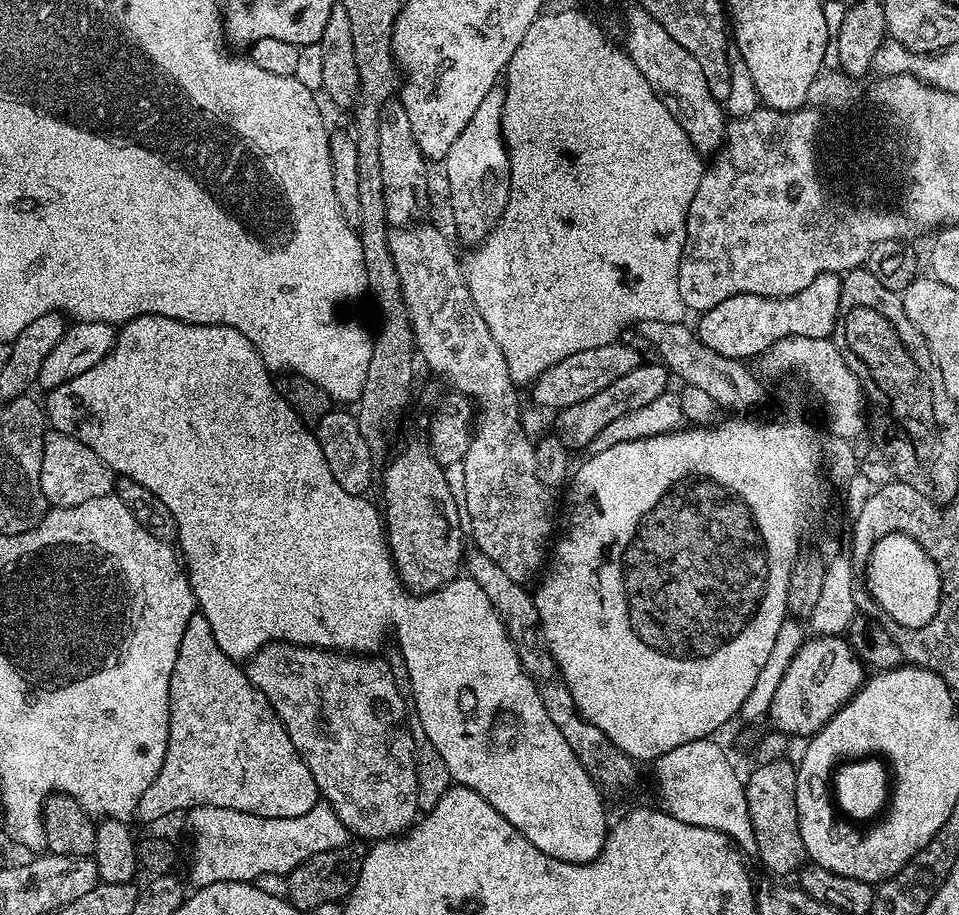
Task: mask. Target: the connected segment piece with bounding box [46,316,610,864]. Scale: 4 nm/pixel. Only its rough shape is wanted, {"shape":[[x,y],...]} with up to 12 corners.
{"shape":[[139,316],[46,420],[158,494],[222,654],[376,654],[453,781],[600,857],[486,590],[414,596],[246,334]]}

